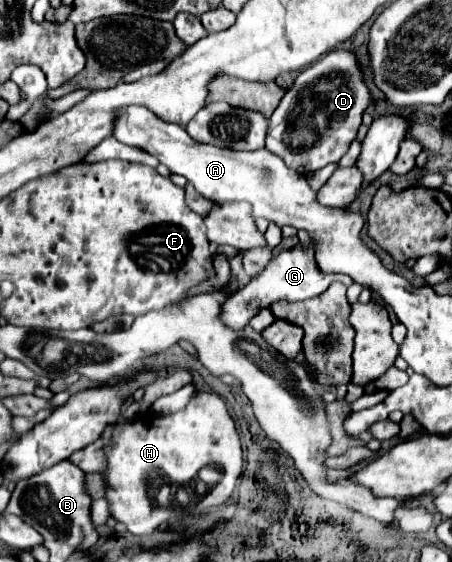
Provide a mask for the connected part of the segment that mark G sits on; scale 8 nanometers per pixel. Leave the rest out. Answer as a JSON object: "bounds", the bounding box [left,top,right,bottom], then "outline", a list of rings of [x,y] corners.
{"bounds":[221,245,353,329],"outline":[[[299,245],[291,251],[283,251],[279,257],[273,257],[271,263],[257,275],[253,277],[243,289],[233,293],[231,297],[225,299],[223,303],[223,313],[221,319],[225,325],[231,329],[243,329],[251,317],[255,317],[261,309],[269,307],[277,299],[311,299],[321,295],[333,281],[341,281],[345,287],[349,287],[353,281],[347,275],[325,275],[315,263],[315,249],[301,249]]]}

